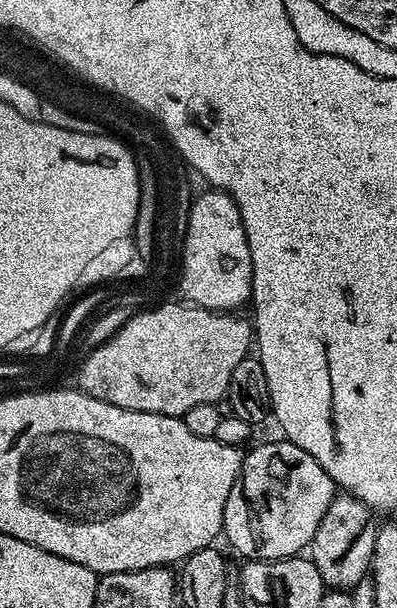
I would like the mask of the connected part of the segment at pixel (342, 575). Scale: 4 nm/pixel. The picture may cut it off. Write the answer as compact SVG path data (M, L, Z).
M348 493L334 494L333 500L327 505L307 548L308 558L312 559L315 569L319 569L319 577L326 588L352 589L370 574L377 532L373 529L365 531L369 518L369 508Z

